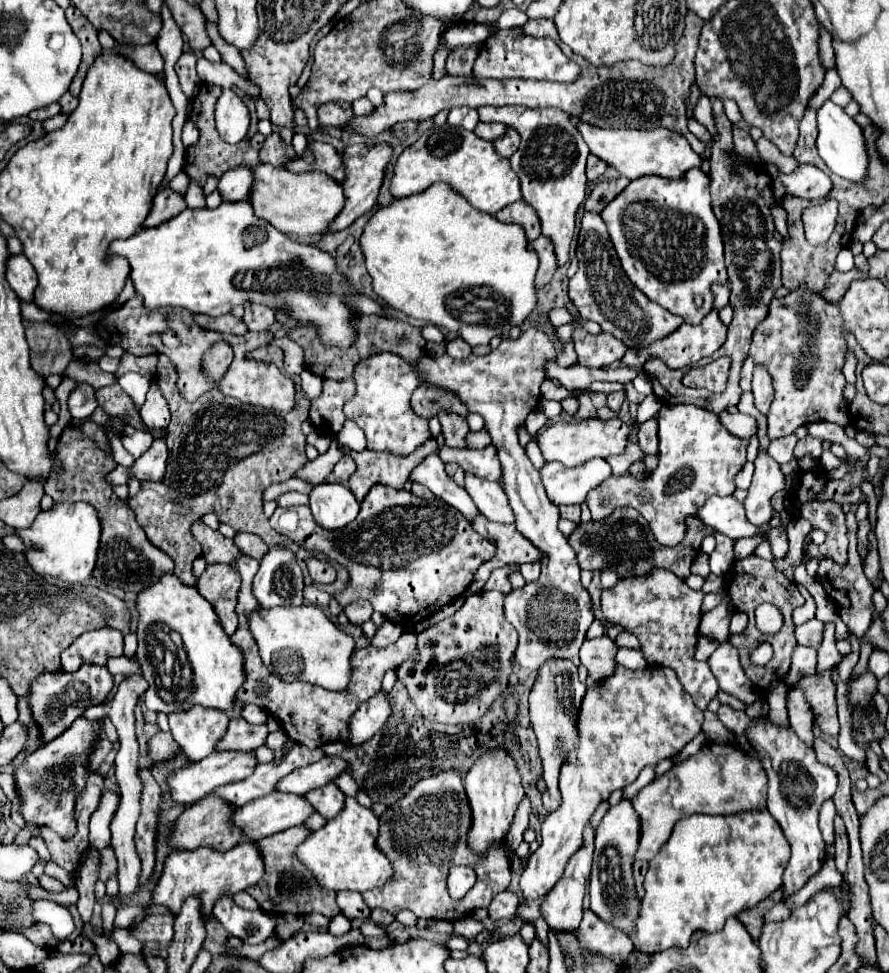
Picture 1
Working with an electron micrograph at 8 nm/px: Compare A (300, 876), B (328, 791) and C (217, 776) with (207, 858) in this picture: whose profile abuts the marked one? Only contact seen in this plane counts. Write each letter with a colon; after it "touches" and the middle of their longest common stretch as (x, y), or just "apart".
A: touches (262, 865)
B: apart
C: apart

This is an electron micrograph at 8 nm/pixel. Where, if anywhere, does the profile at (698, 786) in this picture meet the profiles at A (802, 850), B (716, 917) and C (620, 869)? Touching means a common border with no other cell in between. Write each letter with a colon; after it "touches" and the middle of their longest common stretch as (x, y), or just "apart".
A: touches (767, 782)
B: touches (703, 813)
C: touches (641, 826)

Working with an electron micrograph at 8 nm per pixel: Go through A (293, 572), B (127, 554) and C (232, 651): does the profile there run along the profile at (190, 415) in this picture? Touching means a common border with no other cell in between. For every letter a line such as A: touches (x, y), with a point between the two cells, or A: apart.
A: touches (295, 558)
B: touches (147, 537)
C: touches (183, 581)

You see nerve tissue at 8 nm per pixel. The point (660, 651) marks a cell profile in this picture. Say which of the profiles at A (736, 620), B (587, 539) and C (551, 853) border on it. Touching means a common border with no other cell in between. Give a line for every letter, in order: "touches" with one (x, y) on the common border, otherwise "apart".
A: apart
B: touches (655, 567)
C: touches (680, 683)

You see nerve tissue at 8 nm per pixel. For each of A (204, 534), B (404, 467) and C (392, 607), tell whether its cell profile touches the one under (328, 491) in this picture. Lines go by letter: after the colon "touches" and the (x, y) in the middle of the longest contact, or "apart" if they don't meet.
A: apart
B: touches (352, 493)
C: touches (332, 529)

